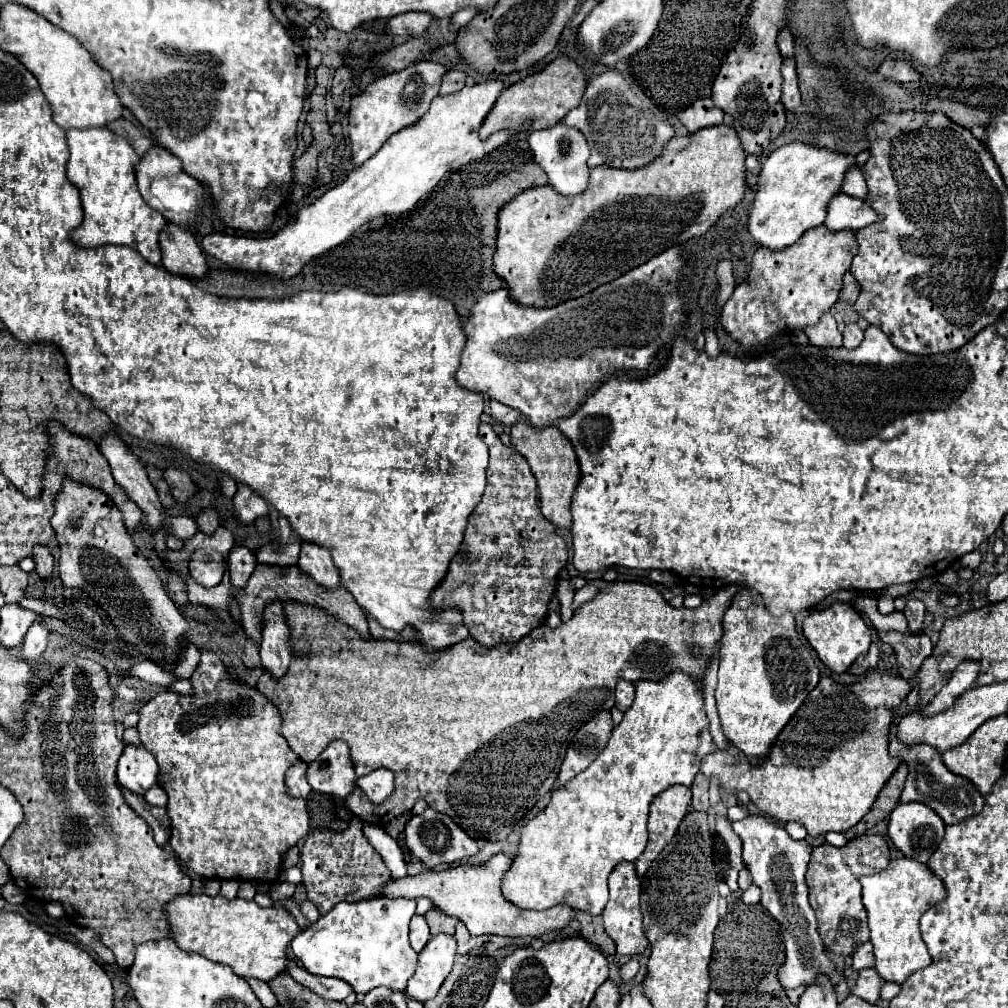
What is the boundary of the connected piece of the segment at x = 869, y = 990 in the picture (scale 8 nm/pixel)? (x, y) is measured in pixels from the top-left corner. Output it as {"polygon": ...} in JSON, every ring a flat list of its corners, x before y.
{"polygon":[[867,967,867,969,859,971,859,979,857,979,857,985,853,987,853,993,869,1003,875,1003,879,999,883,983,885,983,885,979,873,967]]}

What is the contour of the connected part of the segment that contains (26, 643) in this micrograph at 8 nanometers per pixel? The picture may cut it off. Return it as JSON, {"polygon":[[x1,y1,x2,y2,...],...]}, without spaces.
{"polygon":[[33,623,23,639,23,645,21,645,21,657,27,659,27,661,33,661,37,659,45,647,47,647,47,637,49,637,49,629,43,627,41,623]]}

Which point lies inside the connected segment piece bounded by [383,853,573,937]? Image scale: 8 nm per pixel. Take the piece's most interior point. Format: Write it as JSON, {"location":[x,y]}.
{"location":[473,894]}

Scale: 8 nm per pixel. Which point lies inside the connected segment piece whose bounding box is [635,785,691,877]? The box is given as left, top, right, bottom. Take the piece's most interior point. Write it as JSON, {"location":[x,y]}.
{"location":[667,809]}

